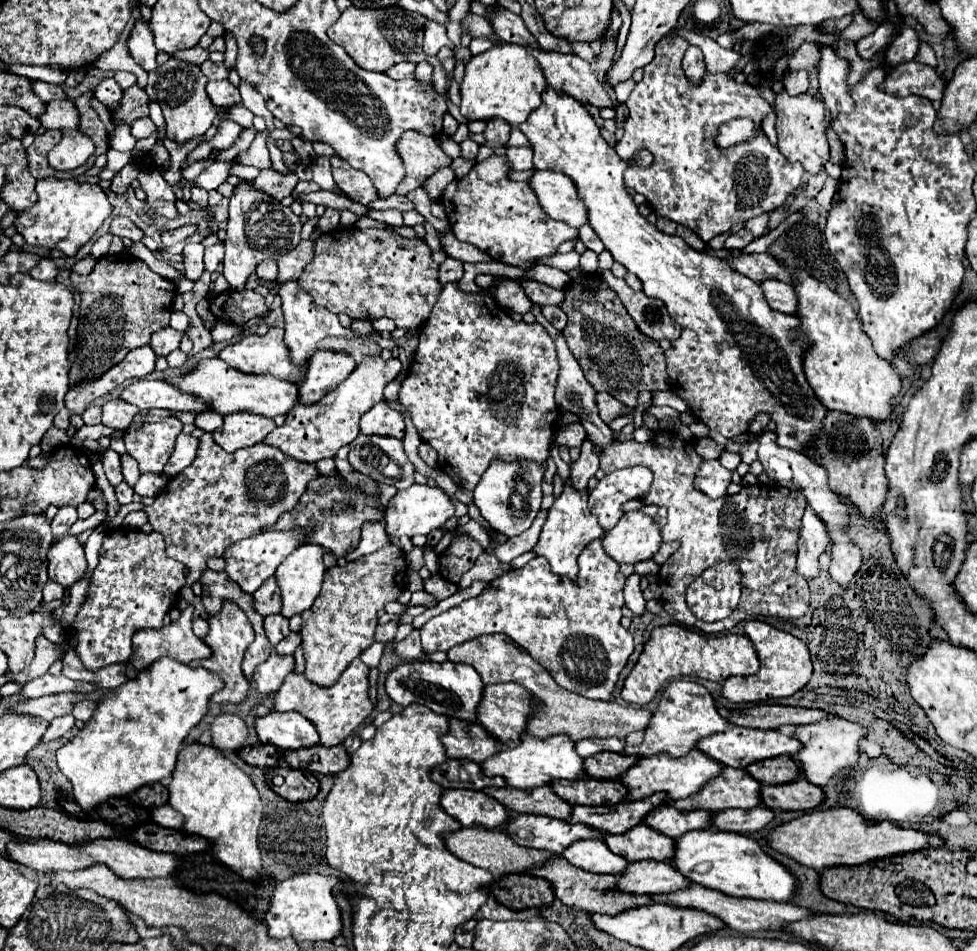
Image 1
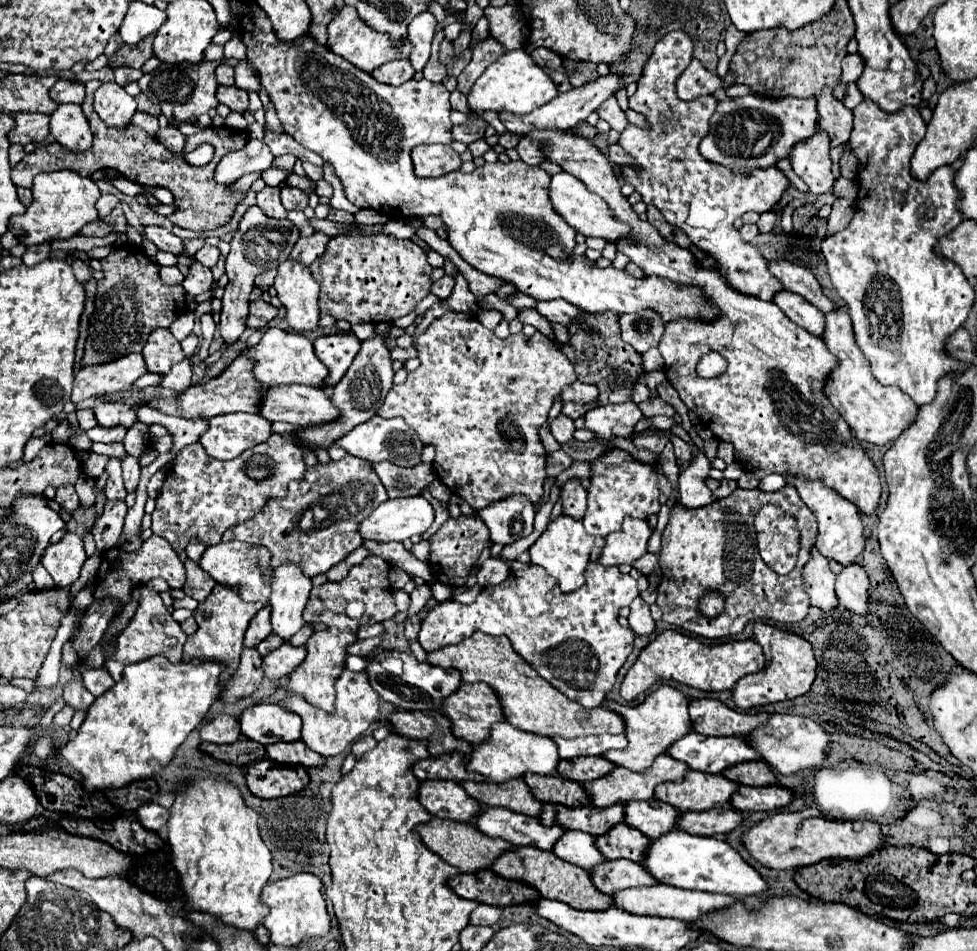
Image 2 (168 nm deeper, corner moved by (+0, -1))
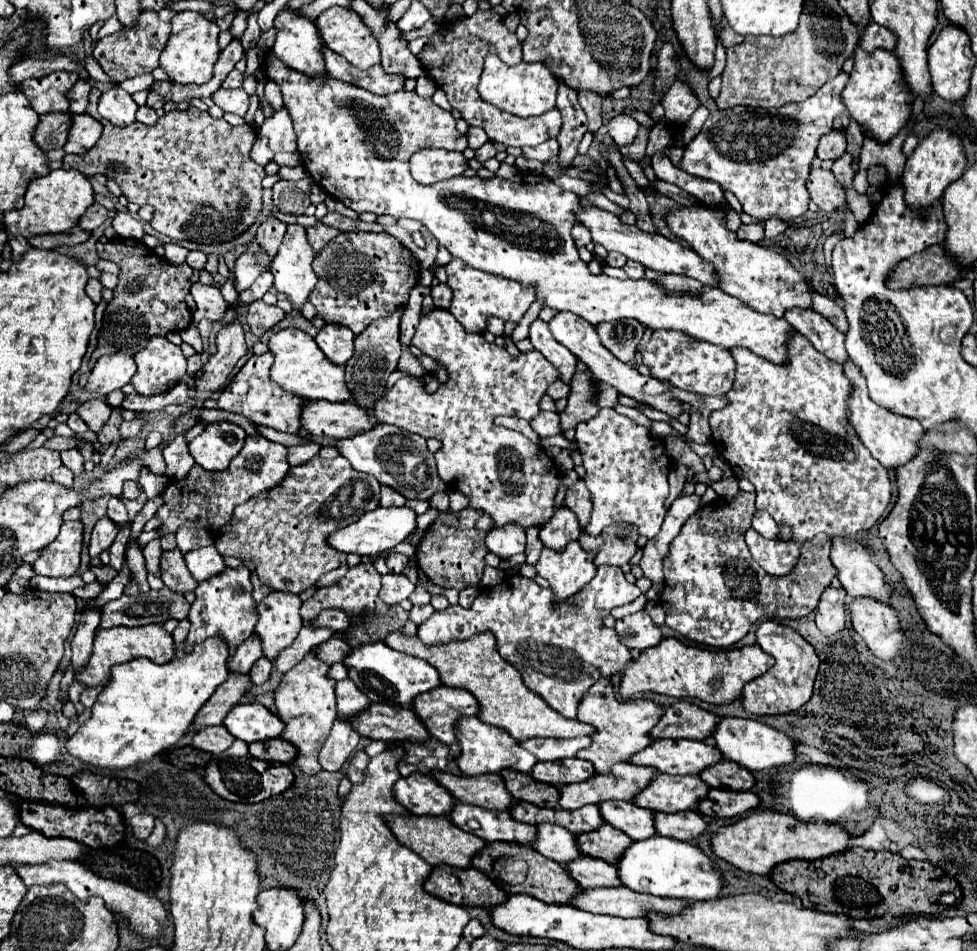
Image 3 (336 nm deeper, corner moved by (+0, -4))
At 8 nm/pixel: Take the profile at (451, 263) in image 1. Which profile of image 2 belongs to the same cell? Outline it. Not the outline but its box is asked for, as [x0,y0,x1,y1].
[431,275,455,299]

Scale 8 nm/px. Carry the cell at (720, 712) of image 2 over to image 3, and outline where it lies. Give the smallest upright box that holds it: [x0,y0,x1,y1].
[651,702,723,740]

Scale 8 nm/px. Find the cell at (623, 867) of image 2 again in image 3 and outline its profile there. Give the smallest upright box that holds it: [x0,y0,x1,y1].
[567,856,619,888]

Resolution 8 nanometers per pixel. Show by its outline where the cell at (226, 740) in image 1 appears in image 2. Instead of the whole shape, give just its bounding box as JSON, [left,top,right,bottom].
[199,715,241,745]

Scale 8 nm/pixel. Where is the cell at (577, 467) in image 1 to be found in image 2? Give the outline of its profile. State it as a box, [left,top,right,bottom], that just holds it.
[561,479,587,519]

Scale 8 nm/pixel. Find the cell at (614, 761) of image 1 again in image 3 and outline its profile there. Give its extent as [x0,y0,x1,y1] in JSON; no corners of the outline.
[531,760,595,786]

